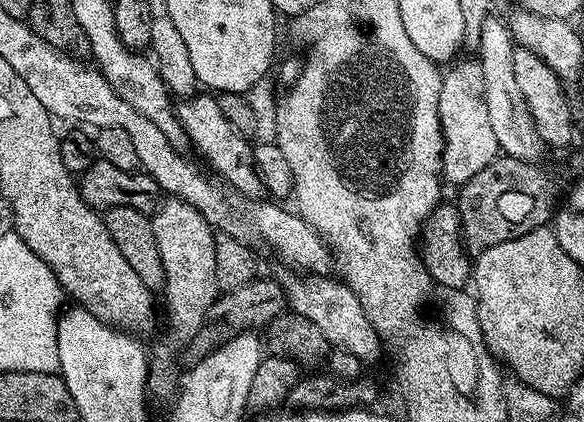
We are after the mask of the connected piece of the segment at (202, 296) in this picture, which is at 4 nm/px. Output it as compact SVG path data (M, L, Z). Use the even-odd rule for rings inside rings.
M165 199L157 207L151 221L154 238L158 238L158 254L162 258L164 271L162 308L168 311L168 336L184 346L198 334L208 317L210 306L214 306L216 297L222 292L216 280L214 258L218 236L206 218L202 218L199 210L185 200Z

